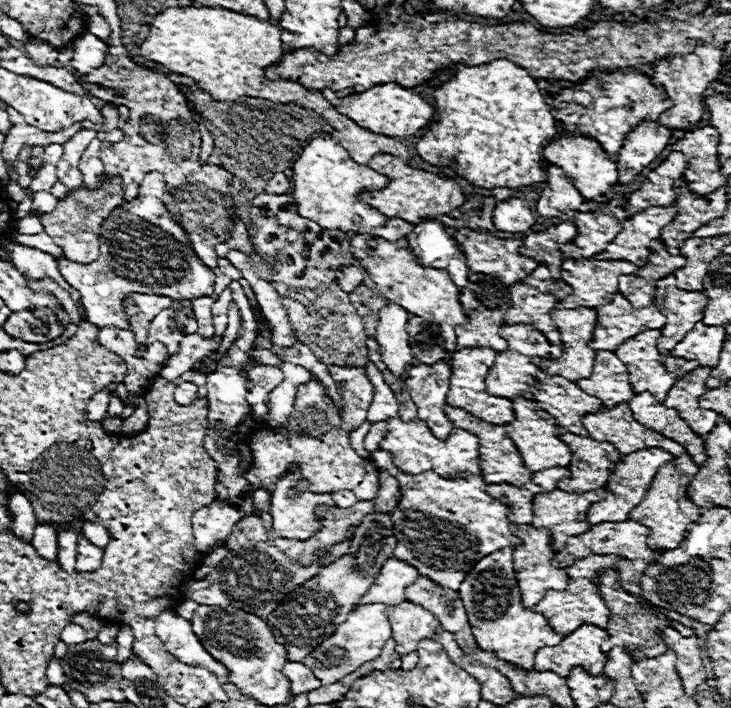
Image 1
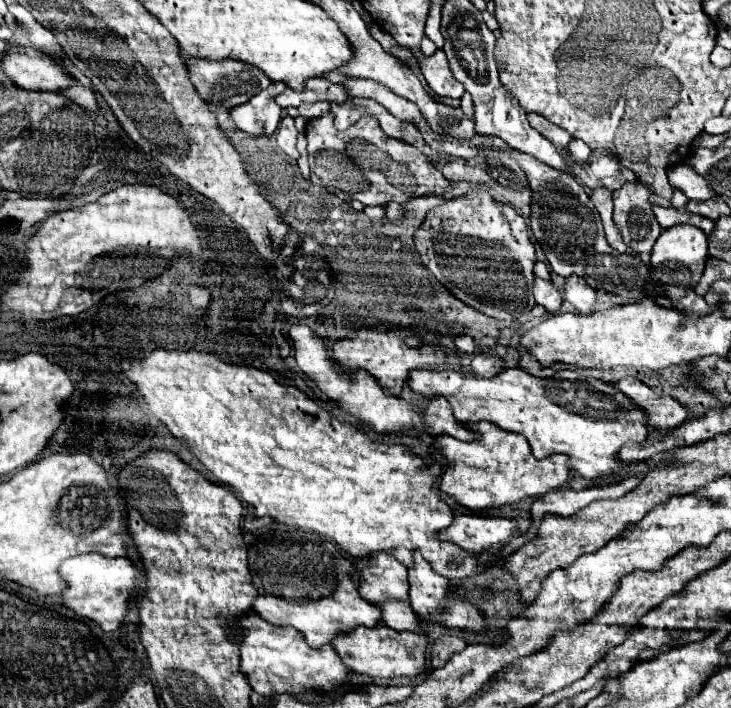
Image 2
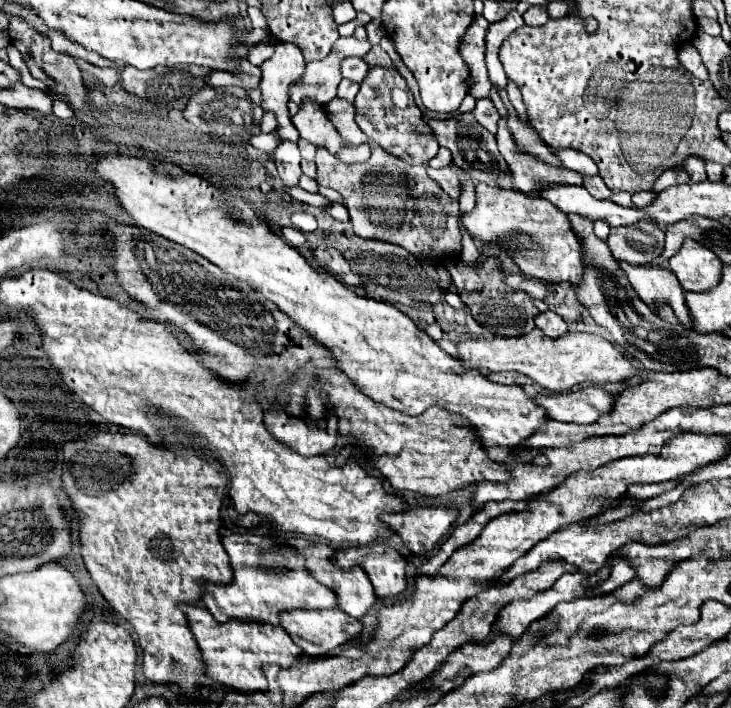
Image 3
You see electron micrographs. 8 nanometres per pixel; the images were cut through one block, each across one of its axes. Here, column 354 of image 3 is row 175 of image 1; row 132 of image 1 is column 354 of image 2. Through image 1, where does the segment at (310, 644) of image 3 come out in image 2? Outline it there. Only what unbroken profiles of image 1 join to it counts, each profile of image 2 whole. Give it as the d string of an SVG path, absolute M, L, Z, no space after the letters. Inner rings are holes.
M378 624L374 628L358 626L350 632L340 632L336 640L332 640L332 648L338 652L342 662L358 674L366 674L380 680L390 678L416 678L424 672L424 646L426 638L422 634L414 632L396 632L392 628L386 628L384 624Z

